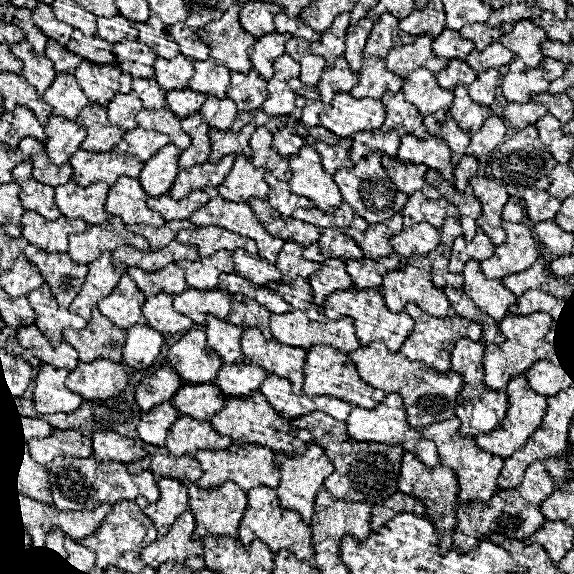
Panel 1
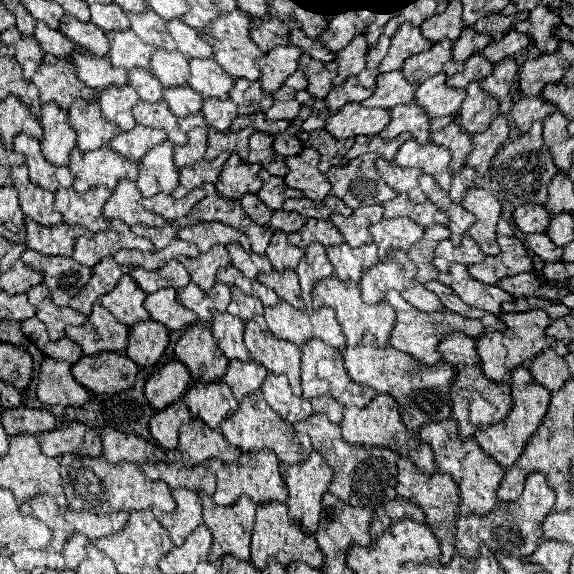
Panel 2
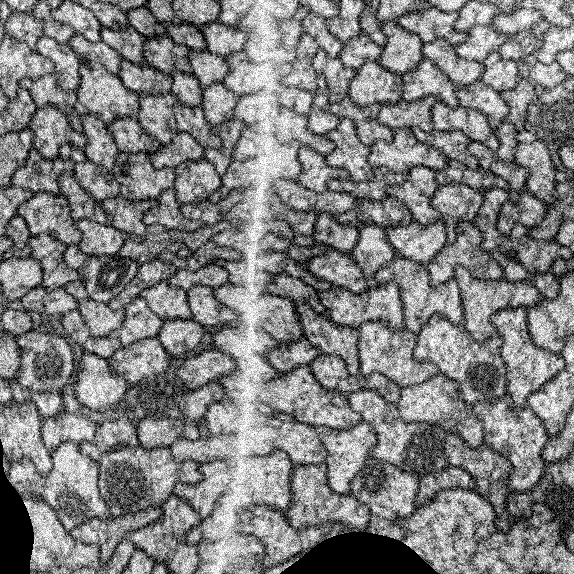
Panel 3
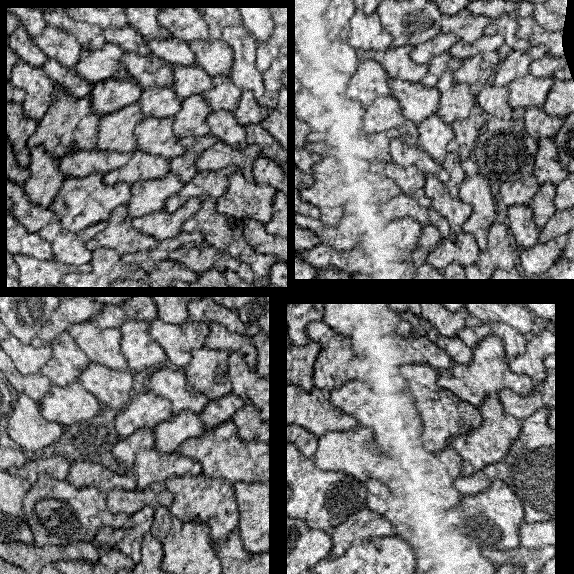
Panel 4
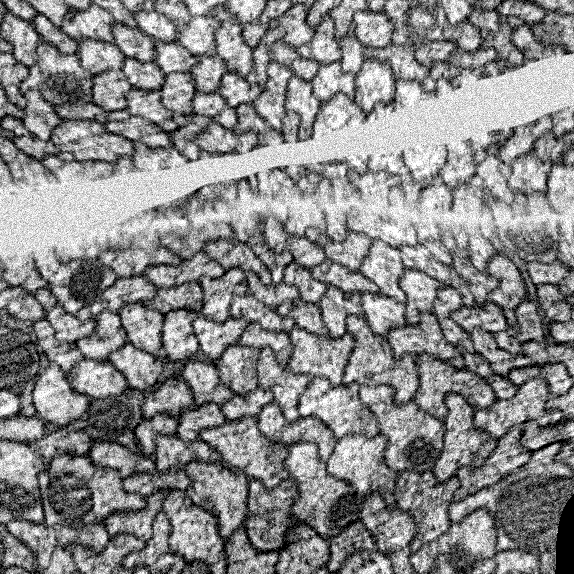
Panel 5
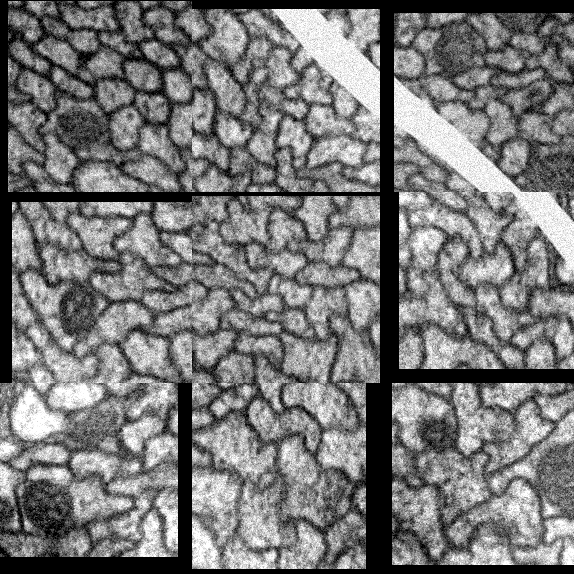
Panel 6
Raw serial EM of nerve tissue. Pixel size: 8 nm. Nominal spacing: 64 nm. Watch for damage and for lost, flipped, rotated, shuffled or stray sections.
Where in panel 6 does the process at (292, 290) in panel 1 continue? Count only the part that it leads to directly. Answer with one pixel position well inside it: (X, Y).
(294, 321)

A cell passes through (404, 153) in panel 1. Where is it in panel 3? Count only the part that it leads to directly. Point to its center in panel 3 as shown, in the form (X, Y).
(474, 123)

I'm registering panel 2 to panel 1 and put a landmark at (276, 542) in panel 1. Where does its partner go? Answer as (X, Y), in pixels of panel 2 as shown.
(285, 552)

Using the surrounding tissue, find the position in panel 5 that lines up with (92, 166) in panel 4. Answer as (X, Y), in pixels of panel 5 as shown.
(89, 113)

